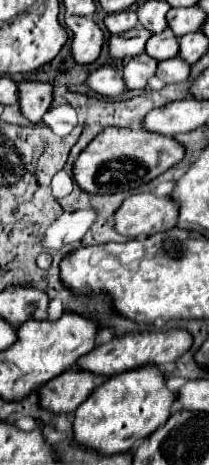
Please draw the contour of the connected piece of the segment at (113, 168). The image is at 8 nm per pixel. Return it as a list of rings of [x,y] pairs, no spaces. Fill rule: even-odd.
[[[107,127],[101,131],[77,157],[73,165],[73,179],[85,193],[109,195],[121,191],[117,185],[145,185],[177,165],[185,157],[185,147],[173,137],[149,133],[145,129],[117,129]]]

